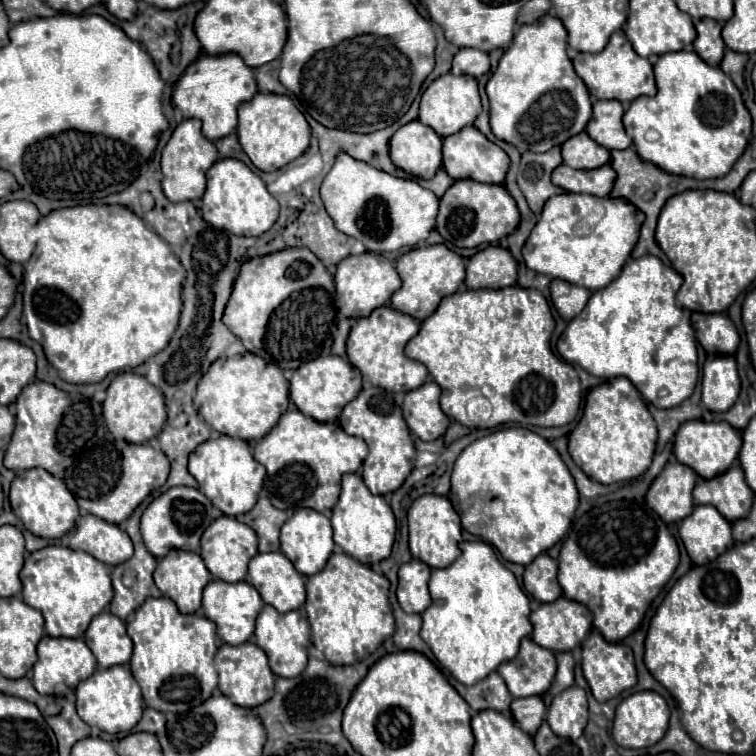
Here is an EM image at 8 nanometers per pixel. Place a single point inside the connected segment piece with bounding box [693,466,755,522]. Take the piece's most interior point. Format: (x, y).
(729, 493)

